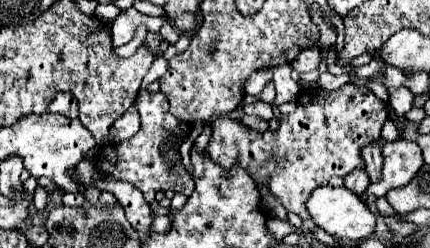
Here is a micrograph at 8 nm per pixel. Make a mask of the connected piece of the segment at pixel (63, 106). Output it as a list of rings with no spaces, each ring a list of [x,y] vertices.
[[[57,93],[53,97],[53,101],[49,103],[47,107],[49,113],[61,113],[61,115],[67,115],[67,117],[77,117],[77,99],[73,99],[73,95],[69,93]]]

